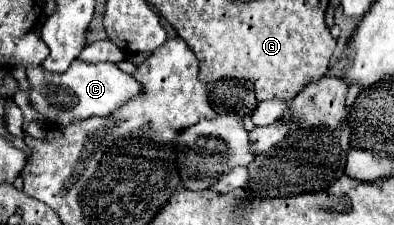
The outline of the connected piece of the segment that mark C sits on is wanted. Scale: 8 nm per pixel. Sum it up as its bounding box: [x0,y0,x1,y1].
[25,60,139,124]

